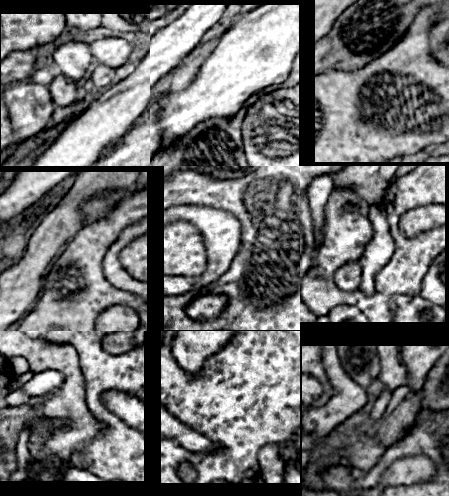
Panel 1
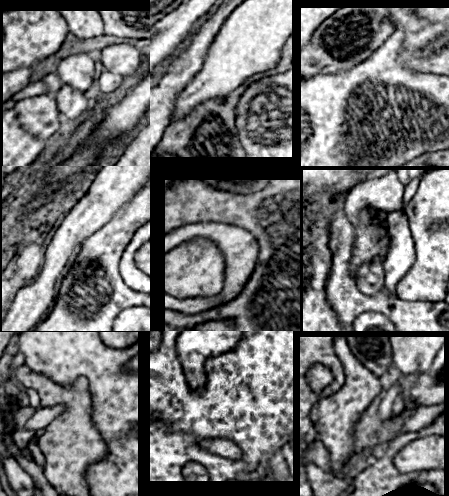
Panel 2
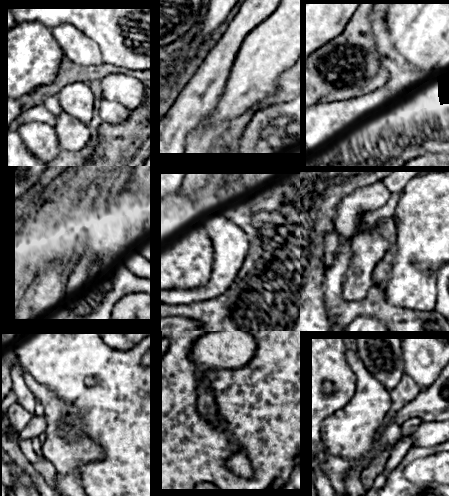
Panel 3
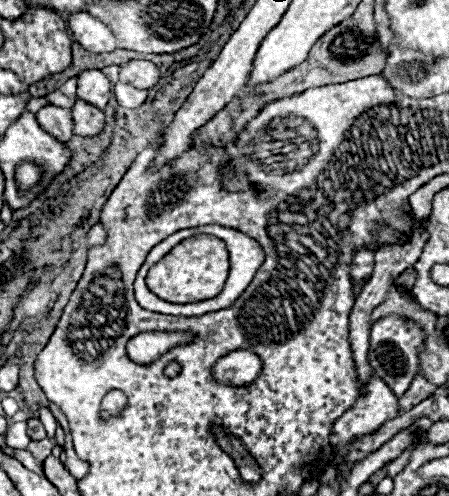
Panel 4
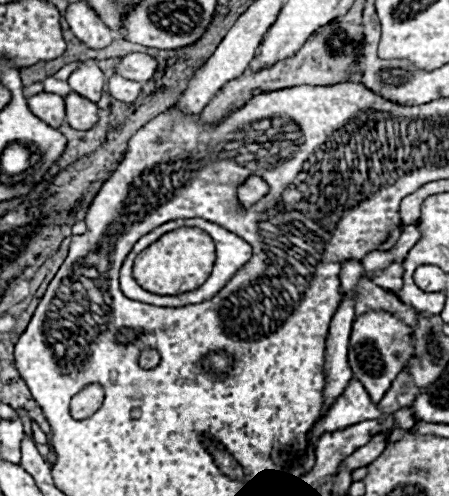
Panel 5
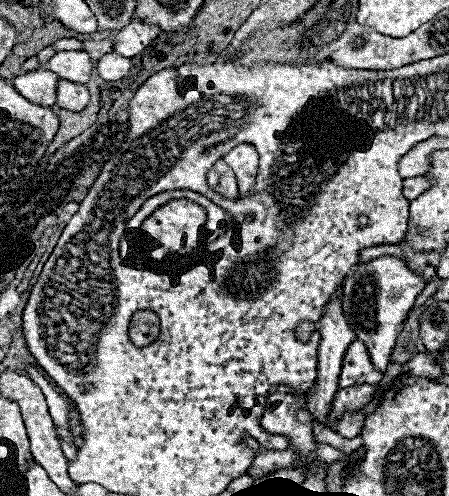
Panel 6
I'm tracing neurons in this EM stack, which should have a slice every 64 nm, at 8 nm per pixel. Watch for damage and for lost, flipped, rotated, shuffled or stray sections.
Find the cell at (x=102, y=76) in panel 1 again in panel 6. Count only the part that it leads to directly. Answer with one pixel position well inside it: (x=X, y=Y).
(x=112, y=68)

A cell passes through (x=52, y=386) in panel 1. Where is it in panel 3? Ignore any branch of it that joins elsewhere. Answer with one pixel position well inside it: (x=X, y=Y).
(x=40, y=424)

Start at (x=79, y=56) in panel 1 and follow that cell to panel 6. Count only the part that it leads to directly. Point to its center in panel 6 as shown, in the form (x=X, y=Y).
(x=74, y=67)

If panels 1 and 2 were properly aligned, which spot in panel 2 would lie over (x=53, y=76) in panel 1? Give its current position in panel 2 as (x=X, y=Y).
(x=58, y=85)

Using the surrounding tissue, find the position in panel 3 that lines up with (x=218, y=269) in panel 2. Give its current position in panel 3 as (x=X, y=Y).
(x=203, y=262)

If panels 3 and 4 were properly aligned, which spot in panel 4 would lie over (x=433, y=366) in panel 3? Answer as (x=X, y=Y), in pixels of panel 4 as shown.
(x=443, y=369)

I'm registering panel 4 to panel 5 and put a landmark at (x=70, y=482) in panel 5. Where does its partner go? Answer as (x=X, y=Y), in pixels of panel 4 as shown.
(x=96, y=494)

